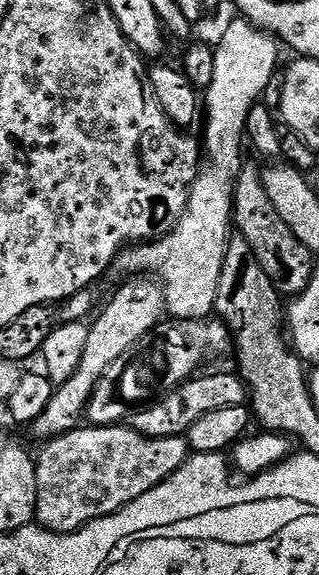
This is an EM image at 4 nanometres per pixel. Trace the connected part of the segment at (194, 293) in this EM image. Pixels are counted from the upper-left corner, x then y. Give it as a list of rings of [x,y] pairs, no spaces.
[[[243,17],[236,20],[220,35],[220,44],[215,44],[214,50],[214,81],[206,88],[202,99],[202,111],[208,114],[204,123],[204,139],[202,151],[206,156],[206,166],[192,187],[192,197],[188,209],[179,225],[163,239],[145,241],[139,245],[129,246],[120,252],[118,267],[128,273],[151,273],[162,280],[166,311],[173,320],[208,319],[213,314],[218,297],[218,281],[222,277],[222,265],[226,261],[226,249],[234,234],[234,200],[236,198],[236,183],[240,173],[246,166],[244,147],[246,148],[247,119],[251,110],[264,98],[264,90],[270,85],[271,78],[278,73],[276,62],[280,59],[282,47],[267,31],[249,23]]]

